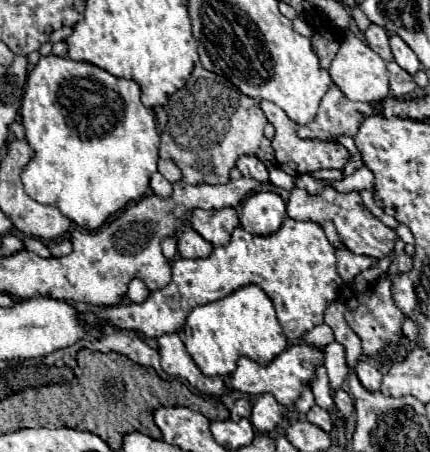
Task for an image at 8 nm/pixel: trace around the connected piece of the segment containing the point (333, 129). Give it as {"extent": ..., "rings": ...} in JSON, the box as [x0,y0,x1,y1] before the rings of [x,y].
{"extent":[299,86,375,140],"rings":[[[333,86],[323,96],[319,112],[311,124],[299,126],[301,138],[319,138],[319,140],[339,140],[341,134],[355,136],[359,124],[375,114],[375,104],[351,102],[345,94]]]}

